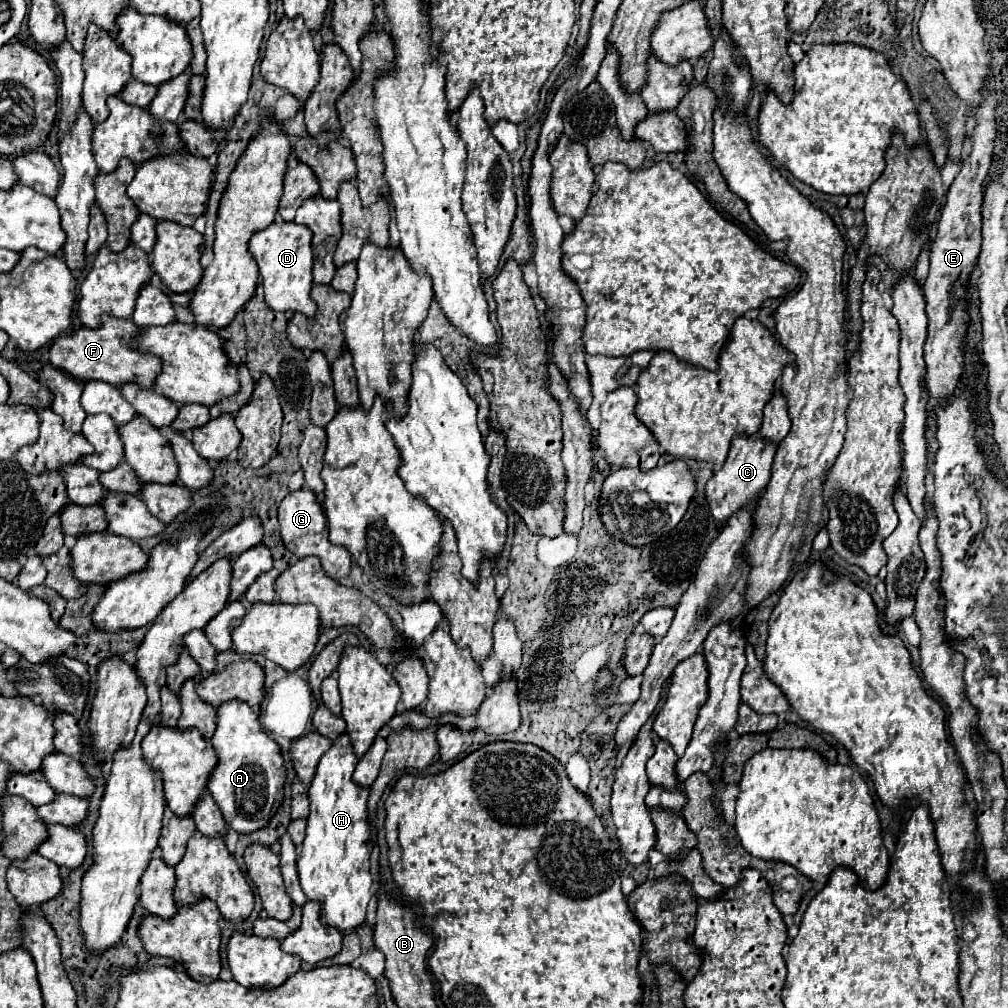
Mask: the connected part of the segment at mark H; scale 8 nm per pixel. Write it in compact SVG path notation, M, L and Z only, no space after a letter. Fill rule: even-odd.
M342 734L322 756L310 786L310 816L306 840L298 858L298 878L308 900L320 902L322 922L340 932L362 926L368 902L374 894L374 878L370 874L370 852L374 842L370 836L366 788L376 780L385 752L386 740L378 736L366 756L358 762L348 734Z

